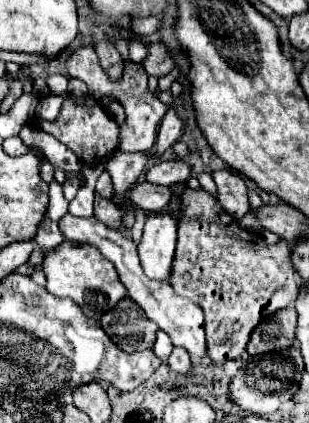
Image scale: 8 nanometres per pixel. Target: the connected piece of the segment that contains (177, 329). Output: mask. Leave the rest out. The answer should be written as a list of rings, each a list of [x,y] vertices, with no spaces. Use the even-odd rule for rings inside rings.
[[[65,214],[59,220],[59,230],[67,240],[75,240],[75,242],[83,242],[83,244],[93,244],[101,250],[101,254],[105,258],[109,258],[115,268],[117,274],[123,282],[123,286],[127,288],[127,294],[131,300],[135,300],[143,312],[147,314],[147,318],[151,322],[155,322],[173,342],[173,346],[181,346],[189,352],[191,358],[205,358],[207,350],[205,350],[205,332],[203,332],[203,310],[191,302],[189,298],[181,298],[173,292],[169,282],[155,282],[149,280],[139,264],[139,256],[137,256],[137,244],[129,238],[123,236],[121,232],[109,230],[107,226],[103,226],[101,222],[97,222],[95,218],[75,218],[71,214]]]

